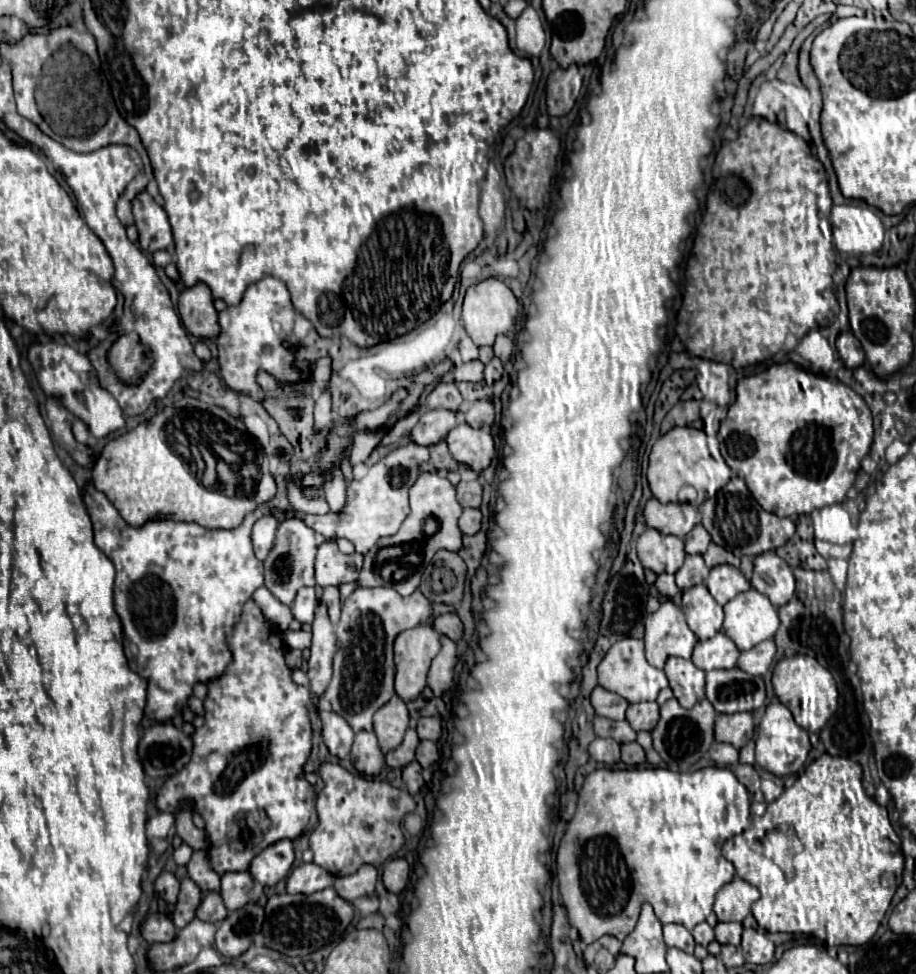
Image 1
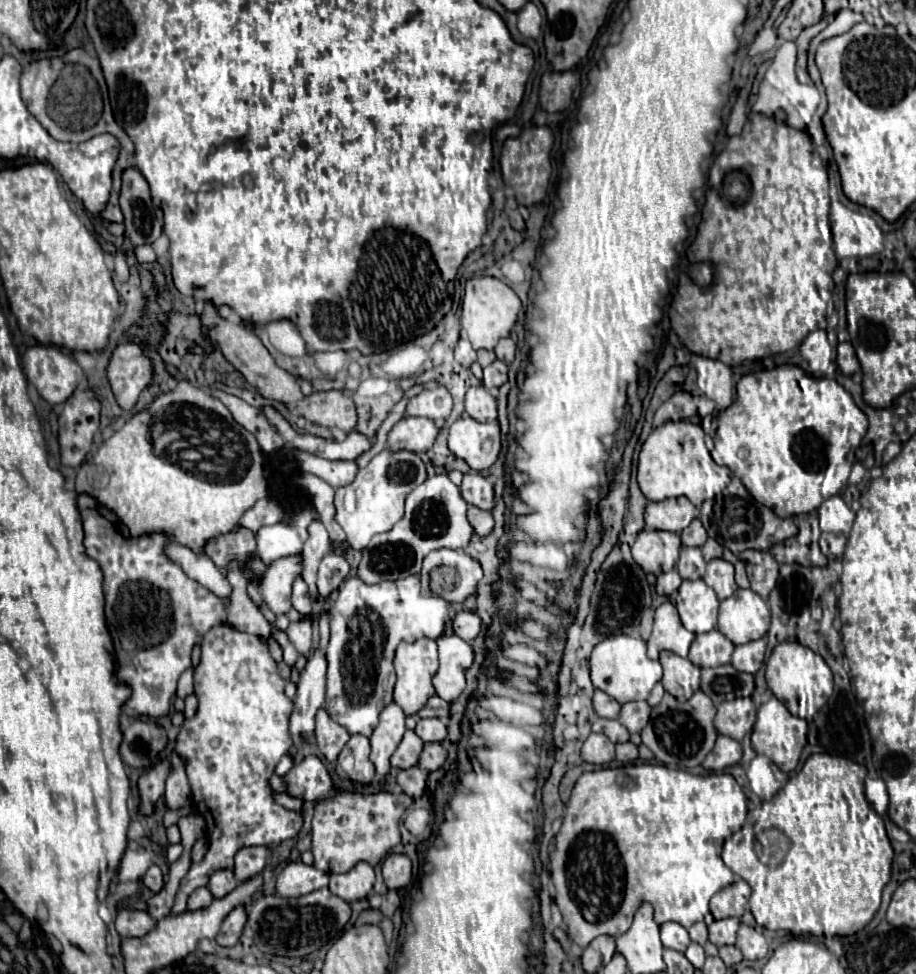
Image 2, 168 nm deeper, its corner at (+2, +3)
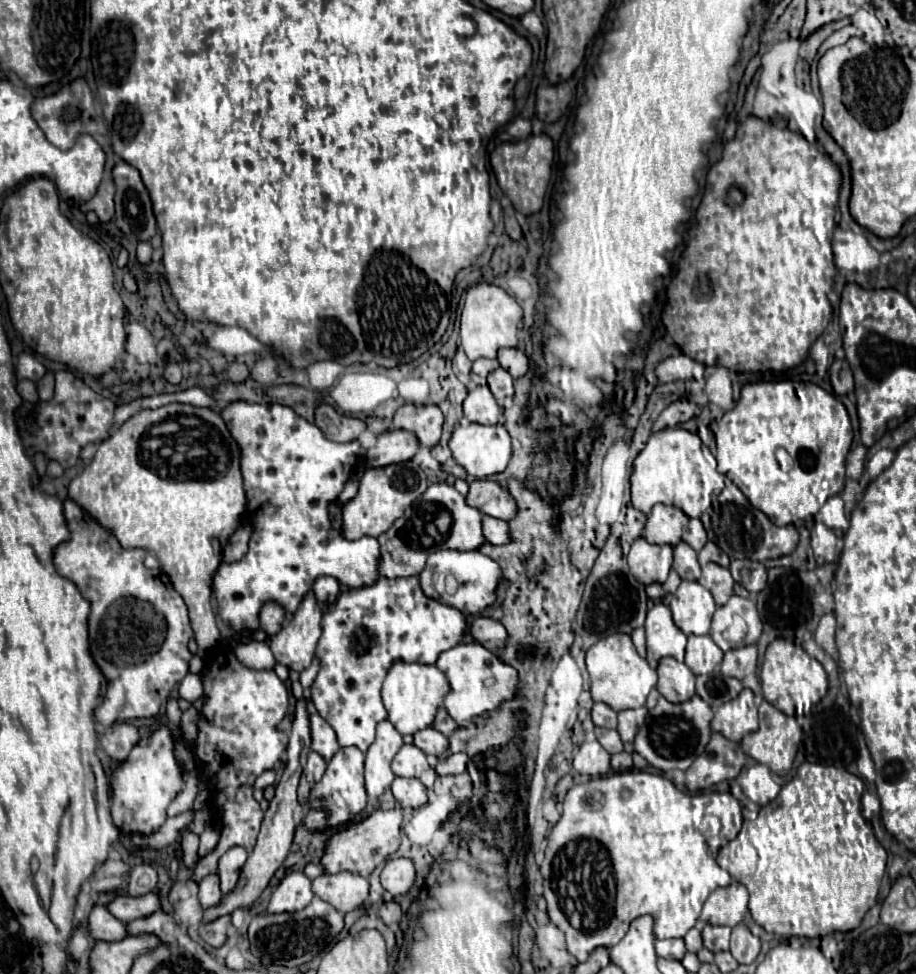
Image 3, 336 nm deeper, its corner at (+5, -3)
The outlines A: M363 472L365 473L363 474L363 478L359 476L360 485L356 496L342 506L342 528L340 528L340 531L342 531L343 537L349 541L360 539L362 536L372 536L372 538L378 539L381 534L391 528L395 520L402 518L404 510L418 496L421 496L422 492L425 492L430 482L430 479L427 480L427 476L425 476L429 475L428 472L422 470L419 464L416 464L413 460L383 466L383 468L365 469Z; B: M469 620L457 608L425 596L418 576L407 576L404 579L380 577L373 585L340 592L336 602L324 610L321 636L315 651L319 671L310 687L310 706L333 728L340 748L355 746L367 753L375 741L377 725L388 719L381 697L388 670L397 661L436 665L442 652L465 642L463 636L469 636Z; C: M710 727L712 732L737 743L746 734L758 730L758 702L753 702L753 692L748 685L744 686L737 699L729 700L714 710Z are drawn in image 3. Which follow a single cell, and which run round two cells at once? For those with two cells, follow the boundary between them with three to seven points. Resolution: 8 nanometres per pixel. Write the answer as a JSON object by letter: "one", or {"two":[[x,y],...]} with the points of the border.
{"A":"one","B":"one","C":"one"}

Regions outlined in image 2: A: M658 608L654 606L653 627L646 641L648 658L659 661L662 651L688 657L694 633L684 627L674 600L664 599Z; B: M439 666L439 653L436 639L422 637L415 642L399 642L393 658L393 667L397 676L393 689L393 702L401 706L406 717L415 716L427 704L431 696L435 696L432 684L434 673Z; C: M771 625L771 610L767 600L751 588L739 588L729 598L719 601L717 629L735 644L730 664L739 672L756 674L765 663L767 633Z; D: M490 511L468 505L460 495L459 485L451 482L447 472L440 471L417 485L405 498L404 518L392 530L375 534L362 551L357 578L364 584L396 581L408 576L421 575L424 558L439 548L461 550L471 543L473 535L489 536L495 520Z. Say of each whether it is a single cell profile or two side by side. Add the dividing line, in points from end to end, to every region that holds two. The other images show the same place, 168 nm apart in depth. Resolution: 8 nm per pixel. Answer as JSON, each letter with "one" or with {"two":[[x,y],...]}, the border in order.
{"A":"one","B":"one","C":{"two":[[765,638],[752,639],[735,646]]},"D":{"two":[[468,505],[466,519],[475,534]]}}

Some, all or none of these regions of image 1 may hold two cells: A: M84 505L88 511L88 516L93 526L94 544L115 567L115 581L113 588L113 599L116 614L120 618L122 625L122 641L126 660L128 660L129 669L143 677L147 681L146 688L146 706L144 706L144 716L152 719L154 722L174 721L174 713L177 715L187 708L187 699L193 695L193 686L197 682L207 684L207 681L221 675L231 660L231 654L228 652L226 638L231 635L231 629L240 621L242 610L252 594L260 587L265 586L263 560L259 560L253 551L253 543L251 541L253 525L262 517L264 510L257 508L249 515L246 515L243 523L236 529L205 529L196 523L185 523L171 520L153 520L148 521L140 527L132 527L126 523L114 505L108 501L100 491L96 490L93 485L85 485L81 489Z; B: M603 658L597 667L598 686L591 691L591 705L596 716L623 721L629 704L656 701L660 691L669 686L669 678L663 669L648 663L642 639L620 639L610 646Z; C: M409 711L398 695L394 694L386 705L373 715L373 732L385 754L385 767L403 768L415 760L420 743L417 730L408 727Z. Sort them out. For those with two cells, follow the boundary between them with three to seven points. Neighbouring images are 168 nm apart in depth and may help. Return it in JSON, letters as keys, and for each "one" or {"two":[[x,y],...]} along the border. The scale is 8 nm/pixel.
{"A":"one","B":{"two":[[598,686],[616,692],[629,703]]},"C":{"two":[[408,727],[403,734],[400,744],[385,754]]}}

